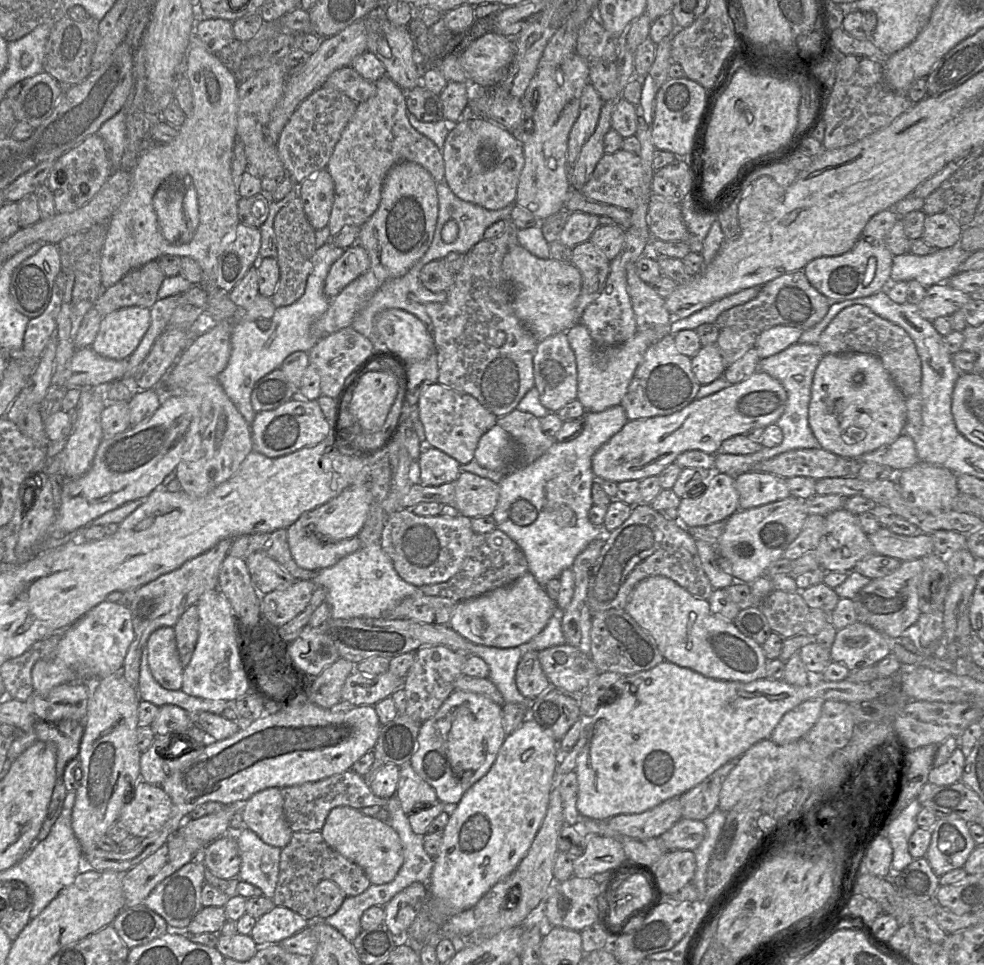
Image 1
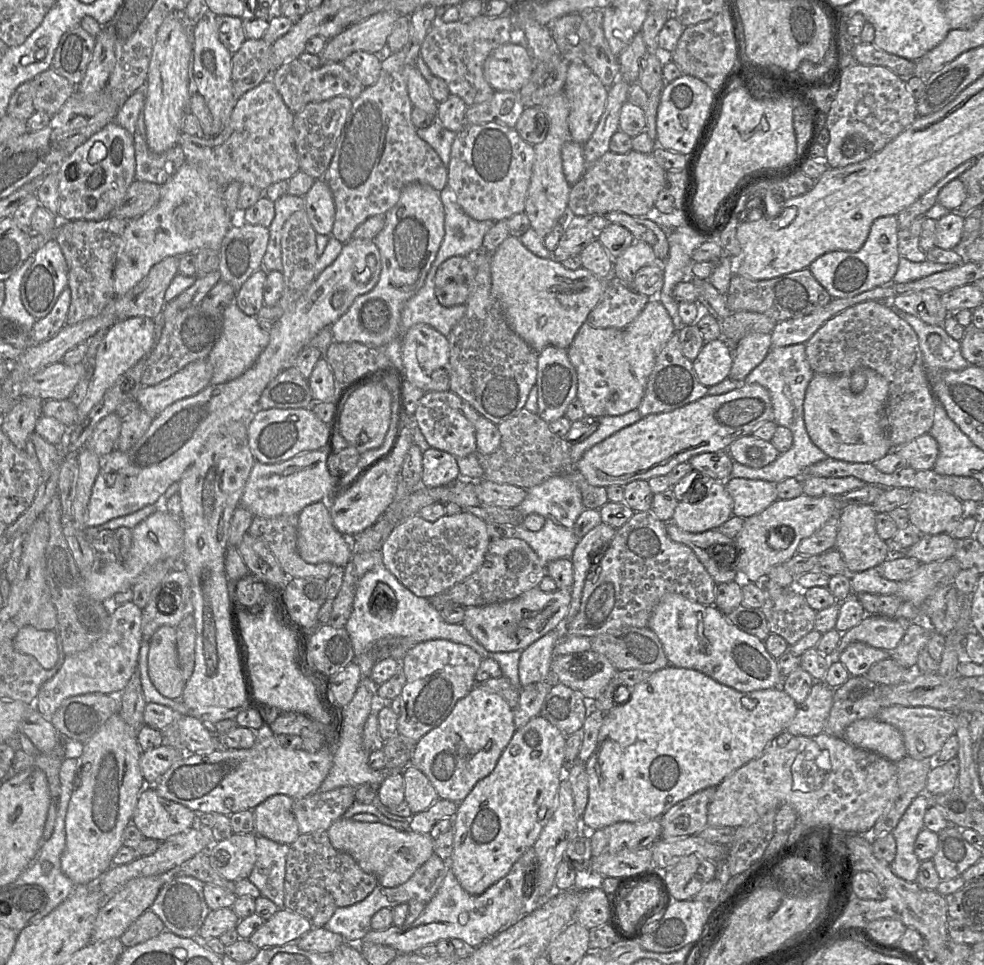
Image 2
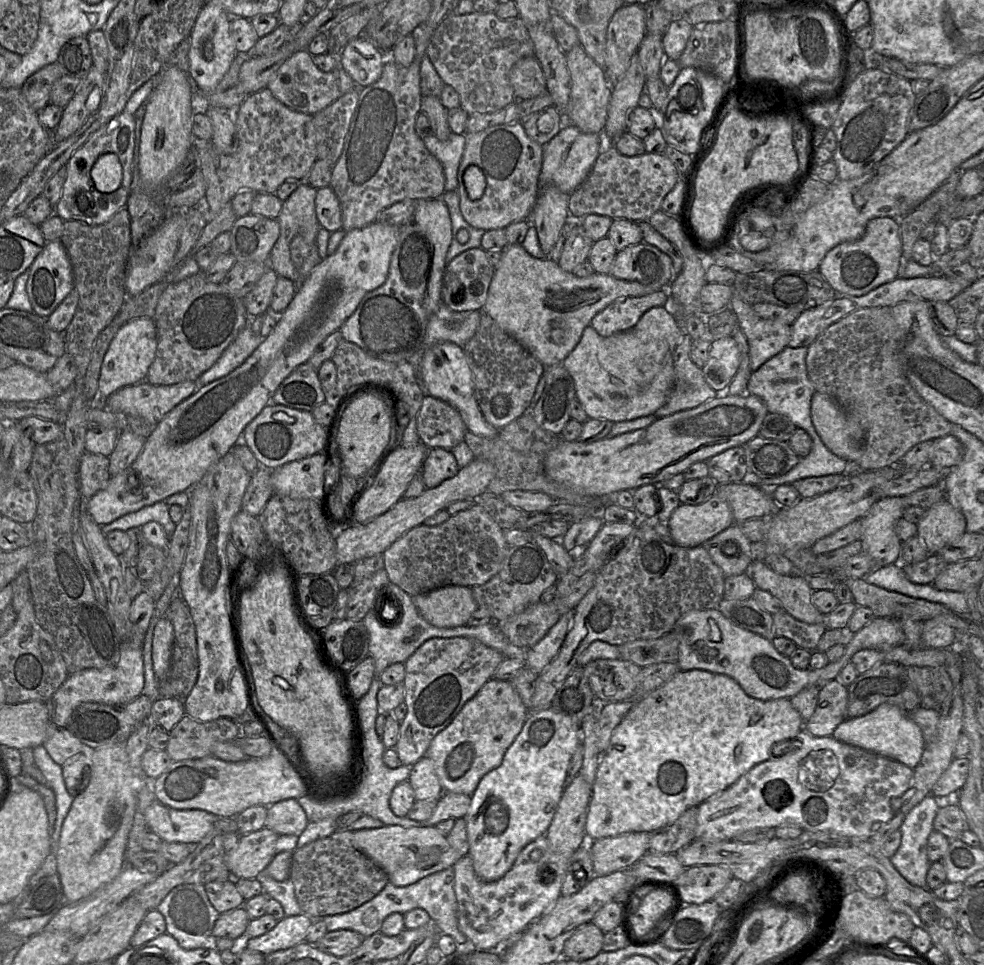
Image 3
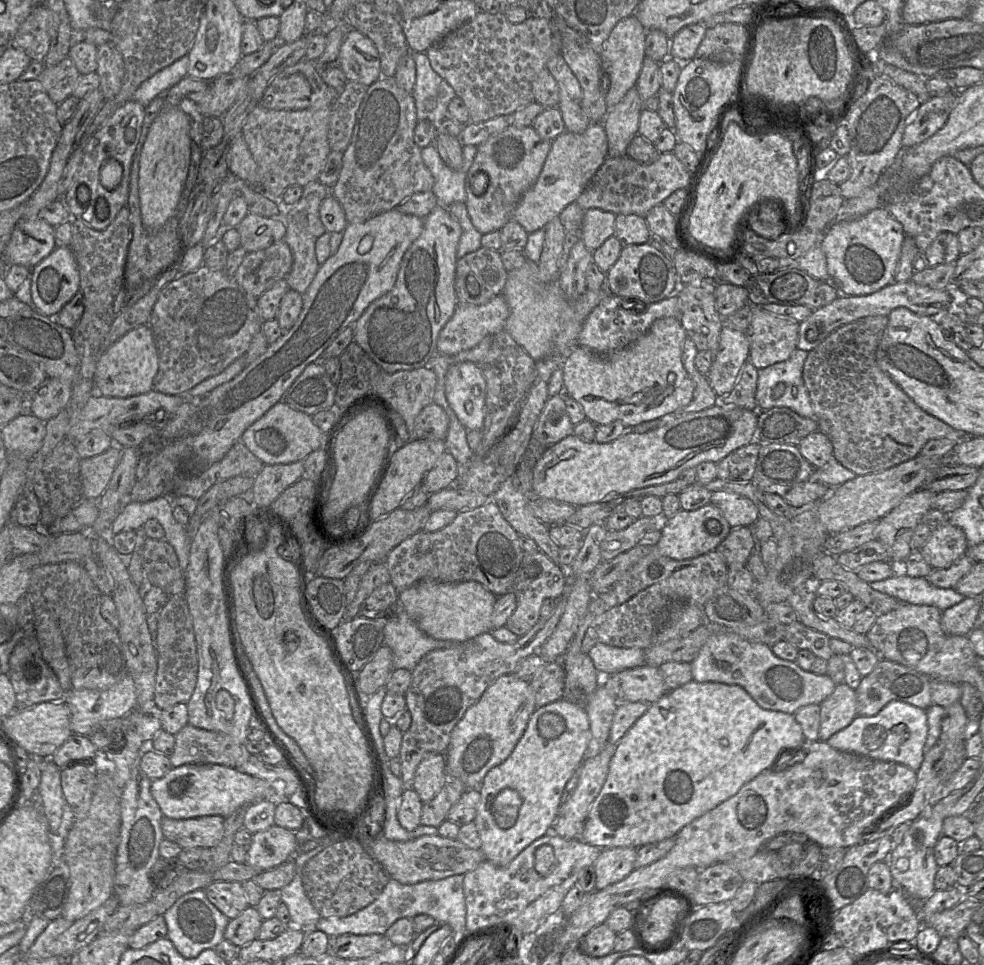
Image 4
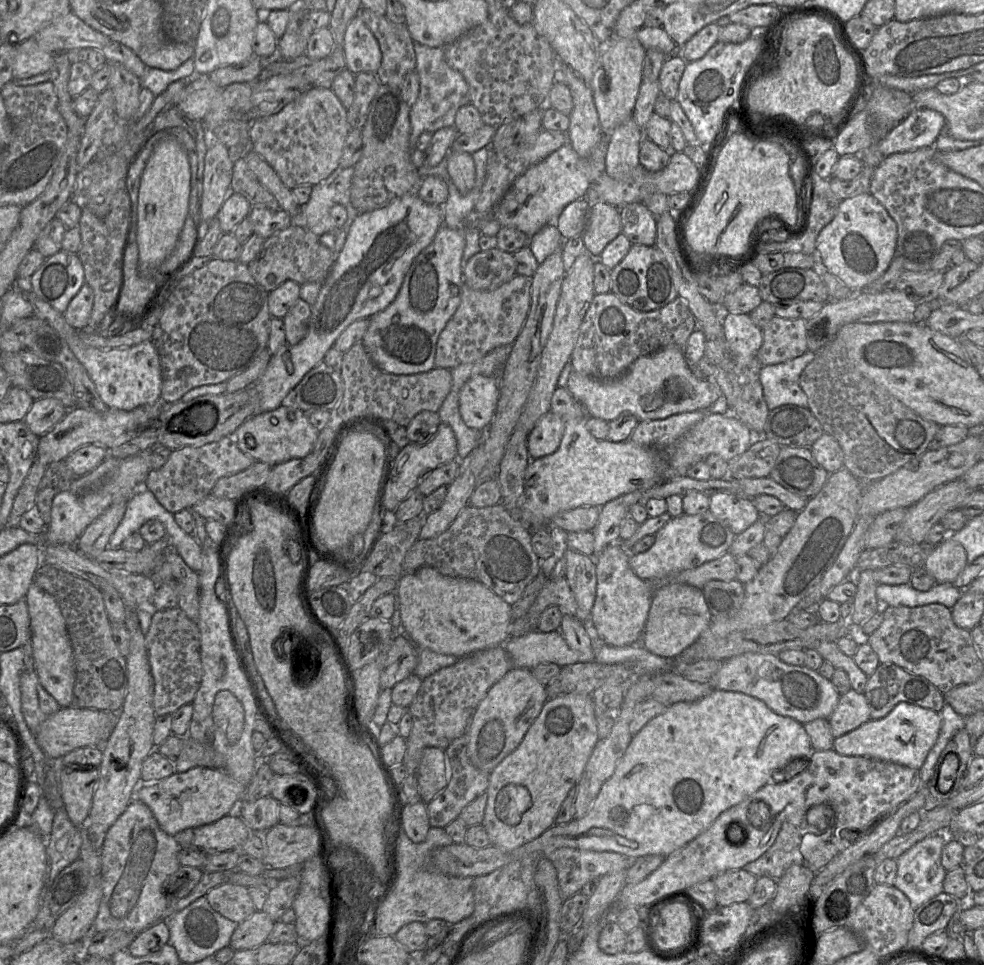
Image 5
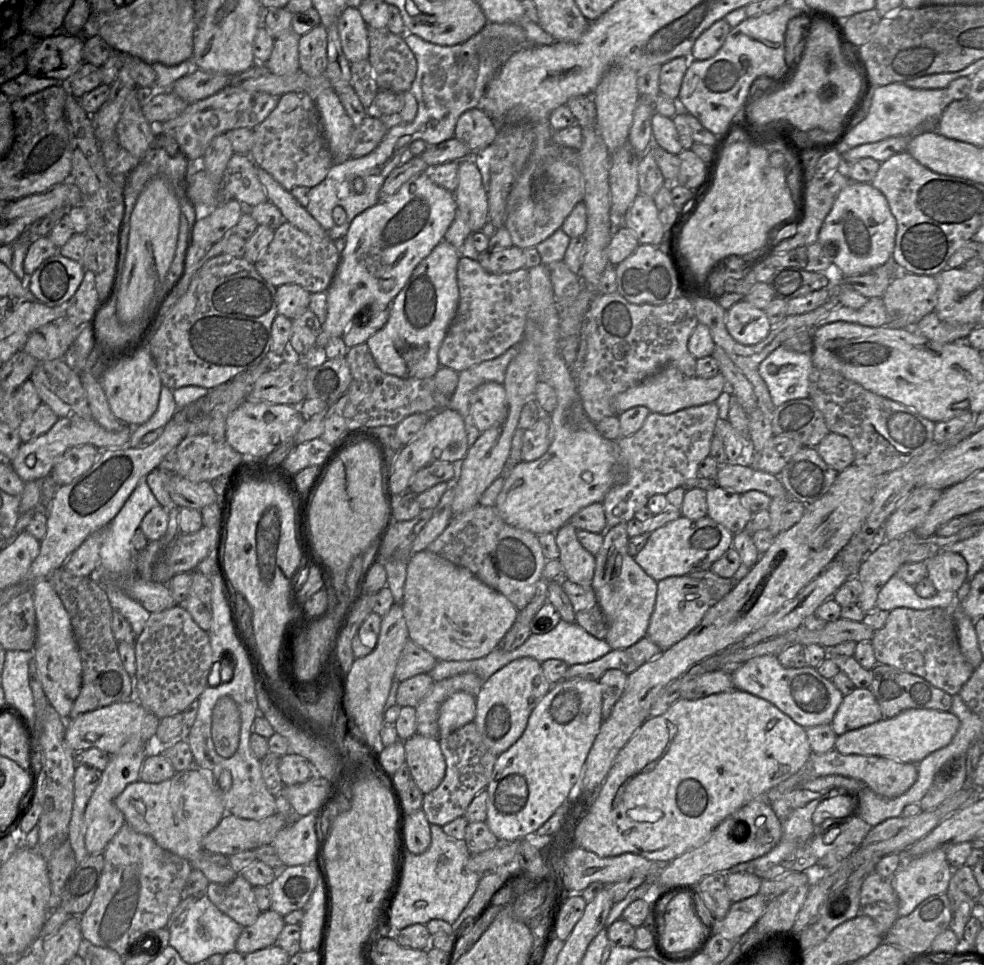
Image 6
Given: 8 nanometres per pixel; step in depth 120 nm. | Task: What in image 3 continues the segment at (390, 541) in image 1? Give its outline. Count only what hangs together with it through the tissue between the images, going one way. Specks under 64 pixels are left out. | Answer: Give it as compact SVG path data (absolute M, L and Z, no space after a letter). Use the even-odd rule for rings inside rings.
M479 504L451 515L437 526L412 528L383 553L390 581L411 596L448 585L485 584L502 568L509 545L504 530Z

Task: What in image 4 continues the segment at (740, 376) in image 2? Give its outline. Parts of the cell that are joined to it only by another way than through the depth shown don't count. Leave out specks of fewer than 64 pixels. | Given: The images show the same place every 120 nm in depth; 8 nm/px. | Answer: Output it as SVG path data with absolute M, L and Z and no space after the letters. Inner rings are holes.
M752 305L752 321L746 330L746 335L750 343L749 360L756 369L766 368L778 362L787 360L792 353L797 349L799 323L792 319L776 316L767 310L764 310L763 305Z

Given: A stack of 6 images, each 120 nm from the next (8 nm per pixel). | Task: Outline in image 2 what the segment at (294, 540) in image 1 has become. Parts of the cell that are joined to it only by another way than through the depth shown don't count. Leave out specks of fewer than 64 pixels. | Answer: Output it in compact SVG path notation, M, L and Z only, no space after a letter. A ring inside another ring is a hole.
M327 501L312 503L298 514L297 550L310 564L328 562L345 568L351 559L351 541L333 525Z

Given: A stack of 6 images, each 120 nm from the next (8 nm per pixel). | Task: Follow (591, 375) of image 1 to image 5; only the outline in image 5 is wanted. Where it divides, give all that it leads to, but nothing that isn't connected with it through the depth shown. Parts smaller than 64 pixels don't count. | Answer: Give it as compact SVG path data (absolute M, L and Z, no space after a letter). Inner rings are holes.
M674 344L639 357L624 374L614 379L600 380L573 370L566 388L588 416L607 422L623 412L631 413L642 422L696 410L708 411L721 395L712 379L698 378L692 373L684 353Z

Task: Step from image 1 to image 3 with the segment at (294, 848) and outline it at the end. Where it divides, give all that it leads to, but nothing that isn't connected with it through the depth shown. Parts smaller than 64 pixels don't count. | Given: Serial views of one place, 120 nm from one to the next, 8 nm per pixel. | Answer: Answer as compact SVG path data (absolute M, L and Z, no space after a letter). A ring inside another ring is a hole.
M337 830L332 835L326 838L315 840L301 848L296 848L293 851L292 864L289 880L292 881L294 885L295 897L298 902L298 905L302 911L302 914L309 916L312 920L314 918L321 918L327 915L341 914L348 911L351 911L363 903L371 900L374 896L376 896L389 882L388 876L386 872L378 866L375 862L373 862L369 857L367 857L363 852L356 849L351 845L351 836L352 831L347 830Z

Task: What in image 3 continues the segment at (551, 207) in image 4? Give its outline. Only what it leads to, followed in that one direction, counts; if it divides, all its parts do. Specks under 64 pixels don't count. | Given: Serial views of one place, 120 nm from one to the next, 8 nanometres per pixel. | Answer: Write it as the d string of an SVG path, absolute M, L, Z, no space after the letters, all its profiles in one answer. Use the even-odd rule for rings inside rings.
M565 124L553 139L551 139L547 144L543 144L543 162L539 175L539 189L544 185L555 185L563 193L571 195L588 177L597 157L601 153L601 146L602 132L585 133L572 124Z

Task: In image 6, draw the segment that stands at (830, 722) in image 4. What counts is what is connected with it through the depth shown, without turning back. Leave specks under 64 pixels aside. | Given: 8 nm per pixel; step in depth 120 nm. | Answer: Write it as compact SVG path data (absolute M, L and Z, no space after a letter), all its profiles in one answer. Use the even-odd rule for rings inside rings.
M855 688L850 694L844 695L842 702L831 721L831 726L836 735L839 736L881 719L883 719L883 715L880 706L870 689Z

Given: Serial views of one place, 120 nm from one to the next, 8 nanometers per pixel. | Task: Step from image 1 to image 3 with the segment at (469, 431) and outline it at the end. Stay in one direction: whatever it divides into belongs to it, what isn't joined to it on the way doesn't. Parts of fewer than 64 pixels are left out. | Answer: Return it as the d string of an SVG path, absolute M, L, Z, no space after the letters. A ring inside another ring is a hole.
M425 396L417 416L417 430L426 447L452 449L464 441L468 429L455 407L439 398Z

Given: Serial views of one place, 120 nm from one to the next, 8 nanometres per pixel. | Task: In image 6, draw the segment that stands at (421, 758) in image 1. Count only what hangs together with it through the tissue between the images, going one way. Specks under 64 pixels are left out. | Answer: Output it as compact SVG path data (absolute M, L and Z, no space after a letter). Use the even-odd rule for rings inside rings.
M522 657L508 663L484 681L476 696L476 715L473 721L492 754L499 756L522 736L531 712L552 685L541 663L531 657Z

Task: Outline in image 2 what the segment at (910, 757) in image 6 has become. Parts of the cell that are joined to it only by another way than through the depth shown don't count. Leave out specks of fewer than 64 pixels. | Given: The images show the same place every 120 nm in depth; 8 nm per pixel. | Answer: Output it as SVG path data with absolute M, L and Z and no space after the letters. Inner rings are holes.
M876 717L852 722L845 728L842 738L855 747L875 752L894 763L907 755L902 734Z

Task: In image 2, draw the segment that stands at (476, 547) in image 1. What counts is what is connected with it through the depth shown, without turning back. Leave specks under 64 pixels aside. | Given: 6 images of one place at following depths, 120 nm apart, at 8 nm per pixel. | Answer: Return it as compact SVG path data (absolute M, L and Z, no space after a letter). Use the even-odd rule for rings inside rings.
M491 539L481 566L463 581L436 595L441 600L452 601L463 607L483 606L514 599L522 593L539 586L547 575L536 552L522 539Z

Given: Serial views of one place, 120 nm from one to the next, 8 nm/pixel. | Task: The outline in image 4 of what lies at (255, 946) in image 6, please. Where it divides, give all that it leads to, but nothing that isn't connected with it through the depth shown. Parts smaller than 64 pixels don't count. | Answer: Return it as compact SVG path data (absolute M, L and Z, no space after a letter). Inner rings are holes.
M249 906L238 917L229 920L224 939L237 947L243 947L257 939L262 922L256 908Z

